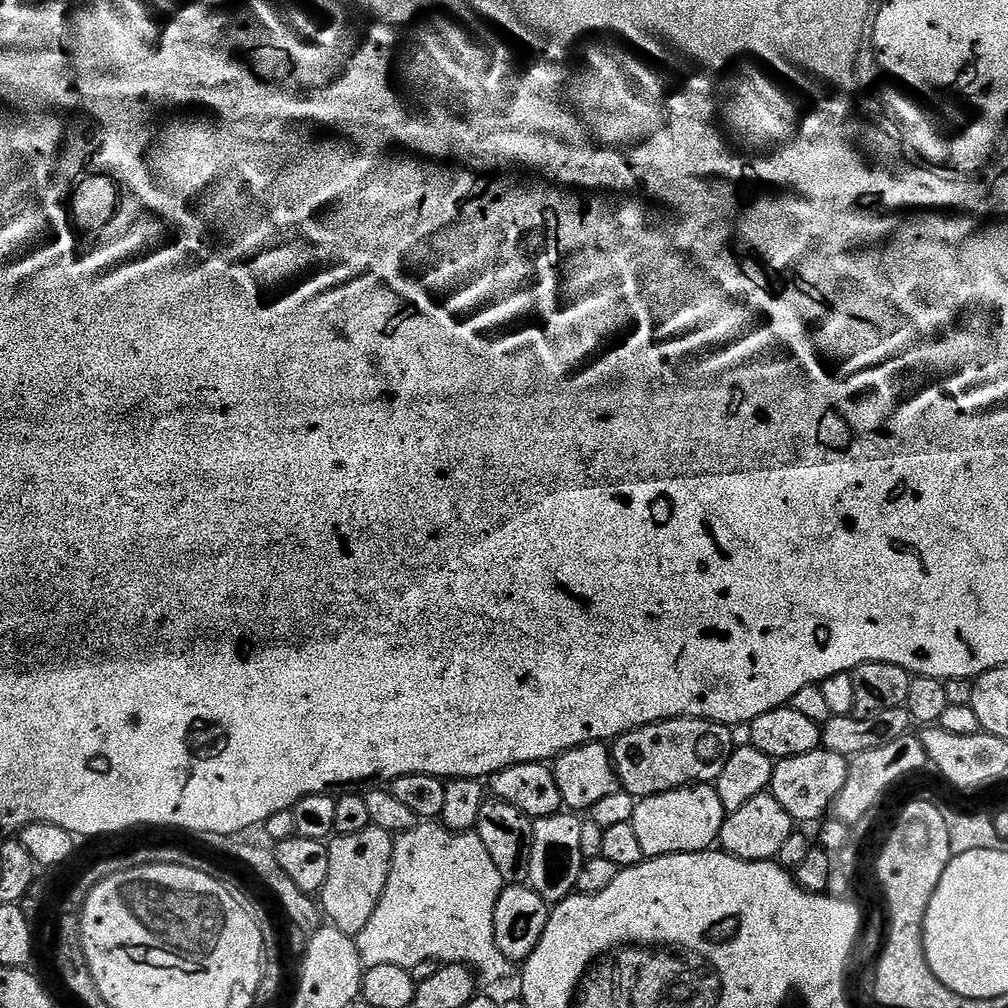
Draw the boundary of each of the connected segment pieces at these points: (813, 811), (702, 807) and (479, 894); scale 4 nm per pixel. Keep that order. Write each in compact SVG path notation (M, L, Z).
M823 746L810 754L798 754L794 758L777 760L772 770L771 794L774 798L778 798L782 810L790 814L792 821L823 821L835 805L838 794L842 794L842 786L846 786L849 763L849 757L834 754Z
M693 784L666 794L643 797L630 823L638 834L645 857L673 856L683 852L706 852L719 841L725 818L722 798L712 784Z
M439 822L417 823L415 828L410 829L408 832L401 832L395 837L392 846L392 865L386 882L386 890L382 894L374 914L370 914L370 922L366 922L366 926L354 938L356 949L360 951L360 960L363 962L365 969L370 969L374 966L402 966L409 970L414 966L418 966L418 962L438 960L441 964L468 965L483 983L485 980L488 984L496 984L499 980L506 979L510 962L506 958L506 954L502 954L502 950L496 948L496 939L494 938L494 906L505 887L504 879L498 874L498 866L494 866L486 846L482 846L482 838L476 835L475 831L451 832L449 828L444 827Z

